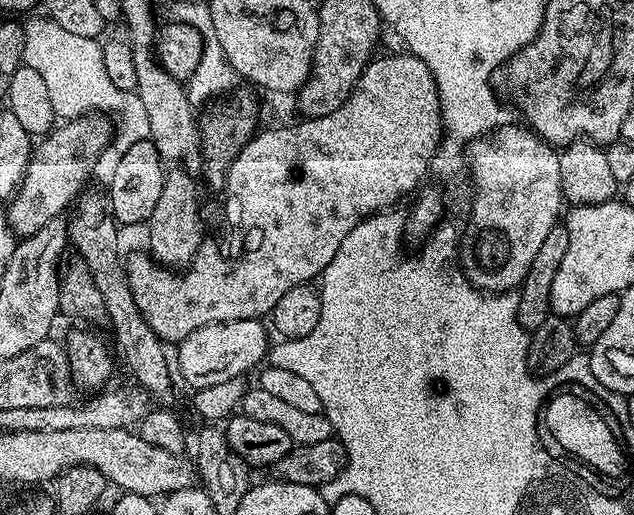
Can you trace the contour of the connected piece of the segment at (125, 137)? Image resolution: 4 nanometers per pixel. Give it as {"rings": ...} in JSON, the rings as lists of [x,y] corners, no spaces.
{"rings":[[[49,17],[32,19],[23,24],[24,57],[23,66],[34,69],[42,81],[46,81],[46,89],[50,89],[50,105],[54,109],[57,120],[78,119],[82,115],[99,113],[105,117],[116,115],[114,134],[111,146],[117,152],[130,149],[138,141],[150,139],[150,120],[137,97],[135,90],[119,91],[112,75],[108,72],[108,63],[104,60],[104,51],[100,43],[90,37],[78,37],[68,33],[62,26]]]}

